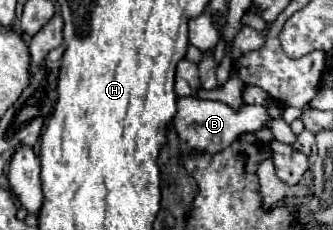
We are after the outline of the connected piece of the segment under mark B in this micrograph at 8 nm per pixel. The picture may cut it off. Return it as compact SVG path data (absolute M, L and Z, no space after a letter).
M178 98L178 112L172 120L180 136L180 144L184 148L196 148L198 152L220 152L226 144L234 142L242 132L256 132L268 126L272 116L268 114L266 106L250 106L242 104L240 110L230 108L224 102L212 100L198 100L198 98Z

